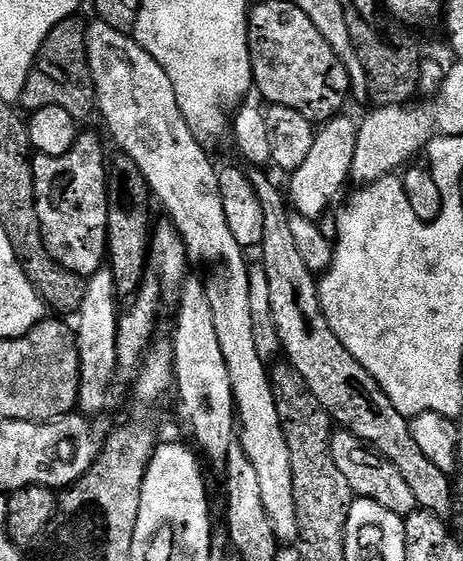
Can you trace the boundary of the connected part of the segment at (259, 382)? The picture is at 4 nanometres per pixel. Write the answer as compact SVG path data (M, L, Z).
M96 18L88 24L86 34L86 50L90 74L96 87L96 103L98 116L104 119L112 140L117 144L123 155L134 158L138 162L138 170L146 178L148 188L153 197L168 211L167 219L180 231L189 257L193 261L205 260L209 264L206 287L210 298L210 311L214 313L214 331L218 334L218 342L222 345L222 358L226 358L226 370L230 372L230 382L236 399L236 419L238 421L238 442L258 474L258 483L262 493L262 502L266 506L266 514L270 514L270 526L274 526L277 541L296 542L300 538L298 526L298 510L294 502L294 478L290 466L290 450L286 446L286 438L282 430L282 422L278 418L276 394L272 390L272 377L269 365L258 354L254 347L254 321L250 319L250 261L246 257L246 249L238 246L226 223L226 209L222 207L220 193L220 173L217 165L212 165L205 145L190 130L182 110L178 110L178 98L172 89L170 78L166 78L166 70L150 58L147 47L136 41L135 35L114 30L114 26L106 26Z

